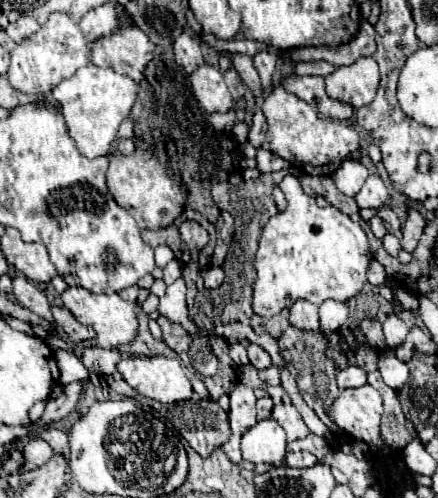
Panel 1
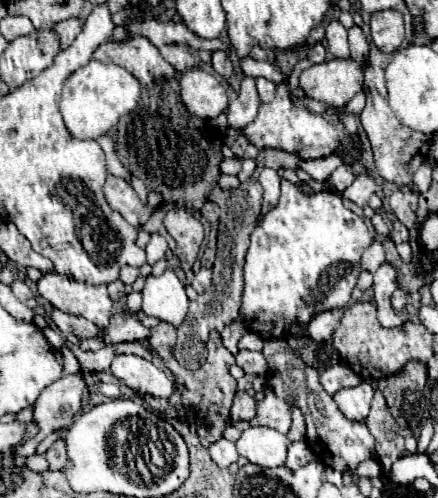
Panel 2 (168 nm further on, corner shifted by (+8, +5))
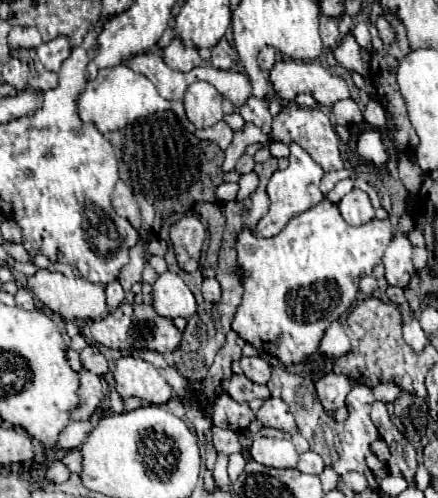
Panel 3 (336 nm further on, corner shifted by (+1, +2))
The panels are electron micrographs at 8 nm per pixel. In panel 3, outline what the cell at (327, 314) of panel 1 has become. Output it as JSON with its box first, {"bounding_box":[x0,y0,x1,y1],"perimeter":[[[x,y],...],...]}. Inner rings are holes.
{"bounding_box":[319,321,349,357],"perimeter":[[[333,321],[323,339],[321,339],[321,345],[319,345],[319,351],[325,353],[327,357],[339,357],[339,355],[345,355],[349,351],[349,339],[347,339],[347,333],[345,329],[341,327],[339,321]]]}

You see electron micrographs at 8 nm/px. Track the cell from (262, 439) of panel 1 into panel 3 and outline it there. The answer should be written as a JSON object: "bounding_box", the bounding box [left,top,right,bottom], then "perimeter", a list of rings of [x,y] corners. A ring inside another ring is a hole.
{"bounding_box":[251,437,299,469],"perimeter":[[[269,437],[255,439],[251,445],[251,455],[257,463],[277,469],[297,467],[299,459],[299,453],[289,439],[269,439]]]}

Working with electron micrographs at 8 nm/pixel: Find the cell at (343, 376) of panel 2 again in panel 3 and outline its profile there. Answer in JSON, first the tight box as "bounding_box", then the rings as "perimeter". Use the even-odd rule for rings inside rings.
{"bounding_box":[317,373,355,411],"perimeter":[[[327,373],[325,377],[321,377],[317,381],[317,395],[319,395],[325,411],[335,411],[335,409],[343,407],[353,385],[355,383],[345,375]]]}

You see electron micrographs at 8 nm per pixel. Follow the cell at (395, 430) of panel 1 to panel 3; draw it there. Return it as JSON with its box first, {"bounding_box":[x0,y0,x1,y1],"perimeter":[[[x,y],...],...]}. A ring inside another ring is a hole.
{"bounding_box":[371,401,417,479],"perimeter":[[[381,401],[373,403],[371,419],[373,419],[375,427],[379,429],[381,439],[389,445],[389,451],[391,451],[391,459],[387,461],[389,473],[413,479],[415,477],[415,469],[417,469],[415,449],[411,447],[411,443],[401,435],[401,431],[389,419],[385,403],[381,403]]]}

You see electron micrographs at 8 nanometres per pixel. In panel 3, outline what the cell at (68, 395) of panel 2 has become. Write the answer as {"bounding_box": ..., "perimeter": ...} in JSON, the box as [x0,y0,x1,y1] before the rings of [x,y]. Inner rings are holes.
{"bounding_box":[71,369,103,421],"perimeter":[[[81,369],[79,371],[79,391],[77,391],[77,395],[79,395],[81,403],[71,411],[71,421],[87,421],[95,413],[95,409],[97,409],[101,397],[103,397],[99,377],[89,373],[87,369]]]}

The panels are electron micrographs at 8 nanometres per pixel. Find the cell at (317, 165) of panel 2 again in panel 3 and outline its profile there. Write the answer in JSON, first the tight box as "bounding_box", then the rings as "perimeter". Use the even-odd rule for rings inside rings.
{"bounding_box":[253,143,325,237],"perimeter":[[[293,143],[289,149],[291,149],[289,167],[285,171],[275,171],[269,179],[267,193],[271,197],[271,207],[269,207],[269,213],[255,225],[255,229],[253,229],[255,237],[273,237],[273,235],[277,235],[291,217],[295,217],[301,211],[307,211],[309,207],[317,205],[323,199],[323,193],[319,189],[319,181],[323,179],[325,171],[299,145]]]}

